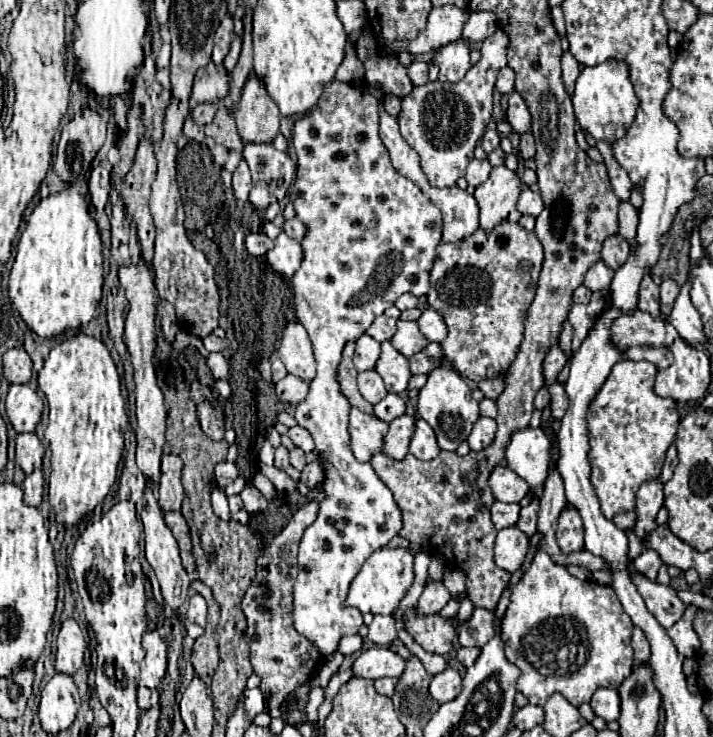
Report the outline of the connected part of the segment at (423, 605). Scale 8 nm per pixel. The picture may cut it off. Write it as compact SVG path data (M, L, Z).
M431 581L425 585L421 597L419 597L419 603L417 603L417 609L419 613L423 615L429 615L429 613L439 613L447 601L451 599L451 593L449 589L441 583L441 581Z

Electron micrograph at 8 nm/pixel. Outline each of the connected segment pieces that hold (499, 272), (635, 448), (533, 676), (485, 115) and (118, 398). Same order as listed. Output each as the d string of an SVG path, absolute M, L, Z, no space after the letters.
M503 221L491 235L477 229L461 243L439 243L427 299L447 323L449 335L441 347L463 377L481 381L511 365L523 341L523 327L535 297L541 263L543 247L537 235L509 221Z
M619 361L605 385L589 405L589 461L591 483L601 501L601 511L607 519L635 509L635 495L641 483L659 477L665 461L665 451L675 439L679 413L673 399L663 399L653 393L657 367L649 361Z
M537 551L529 569L513 587L511 603L501 621L505 657L521 669L517 691L521 691L531 705L543 705L553 693L561 693L571 705L579 707L581 703L589 703L593 693L601 687L621 687L621 681L633 671L631 633L633 623L611 587L569 575L565 567L555 565L543 551Z
M501 29L483 41L481 59L457 83L425 83L401 99L401 113L397 117L403 139L419 153L421 169L433 187L455 187L457 179L465 175L467 163L473 159L477 141L483 137L493 109L493 87L501 67L507 65L505 51L509 39Z
M77 331L51 349L39 371L39 389L45 393L49 403L49 423L45 429L45 439L51 447L49 501L57 523L77 523L87 511L105 499L117 475L117 465L123 453L123 435L129 427L125 399L121 395L121 377L105 343Z

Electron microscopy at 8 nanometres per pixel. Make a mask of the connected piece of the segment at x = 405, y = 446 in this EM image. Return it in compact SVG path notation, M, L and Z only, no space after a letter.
M401 415L395 421L391 421L381 453L385 453L387 457L393 457L395 461L403 461L405 455L409 453L409 441L413 435L413 427L415 427L415 417L411 415Z

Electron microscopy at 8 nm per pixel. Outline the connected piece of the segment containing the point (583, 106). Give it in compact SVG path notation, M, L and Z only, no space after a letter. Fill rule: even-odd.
M609 59L599 65L585 67L577 77L577 85L573 93L575 117L577 117L577 123L593 135L593 139L607 141L607 143L621 139L627 133L629 125L633 123L637 107L639 107L639 101L629 77L629 65L625 61Z

